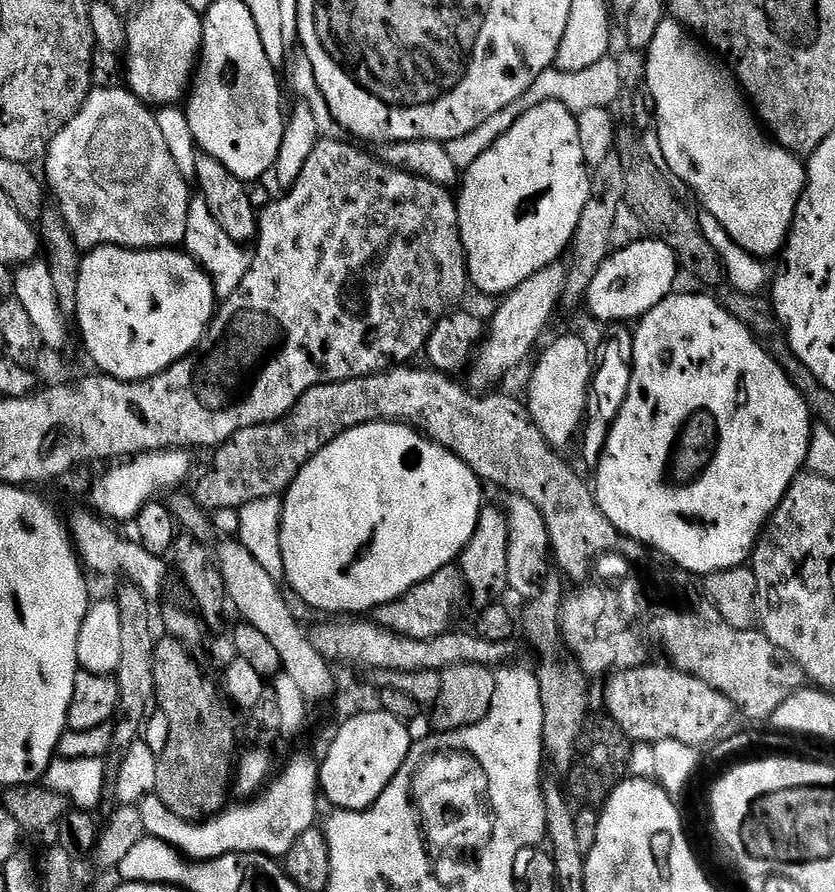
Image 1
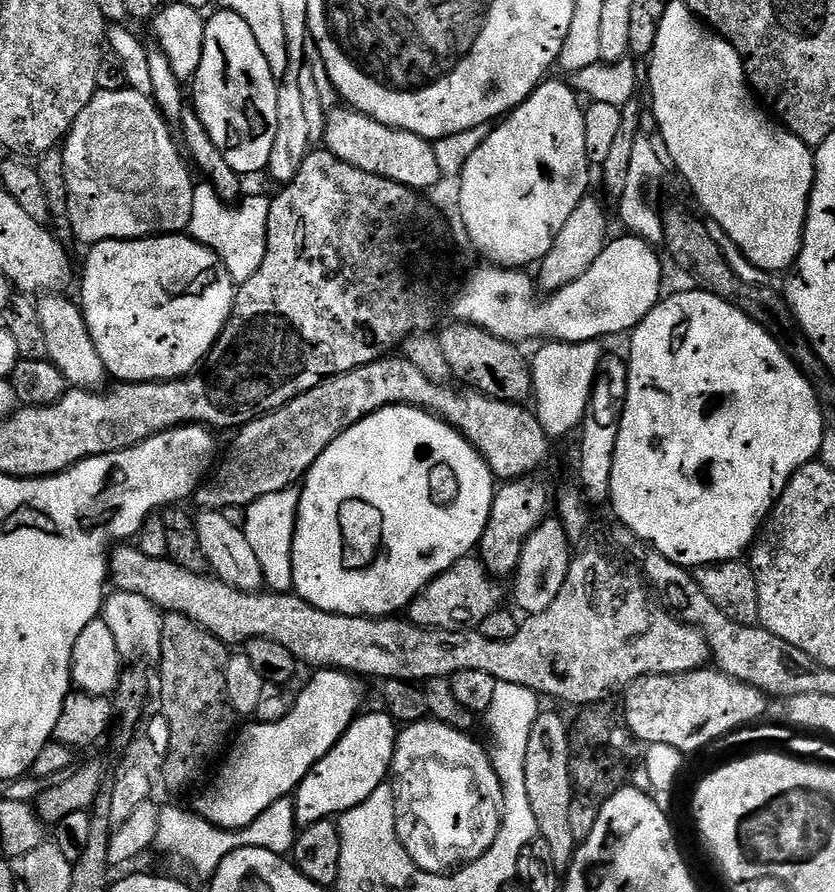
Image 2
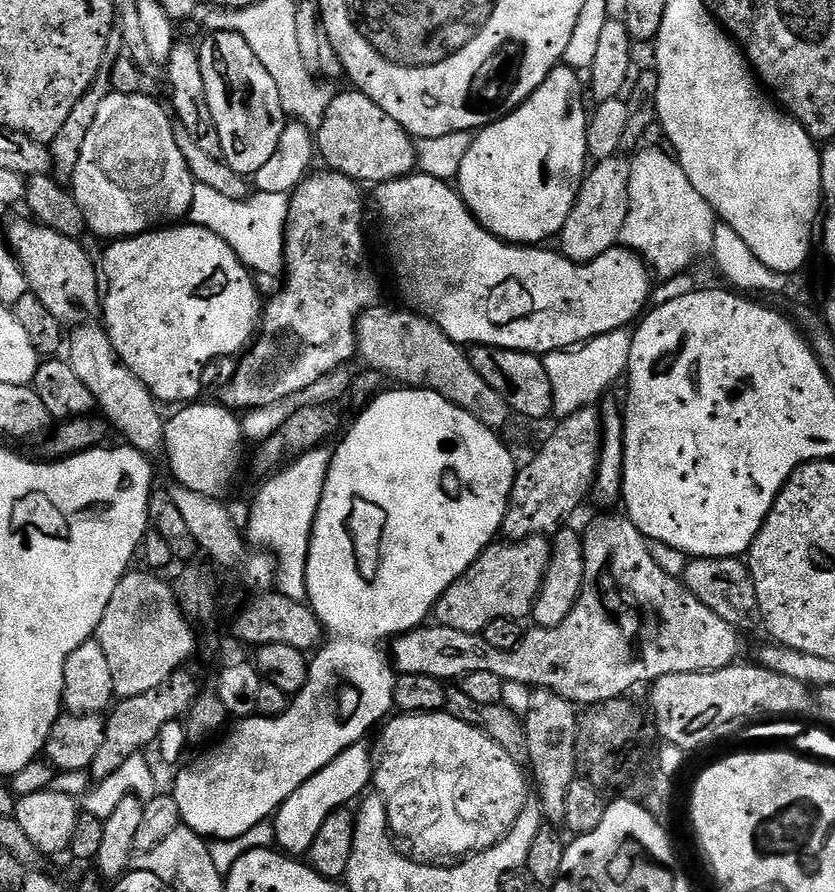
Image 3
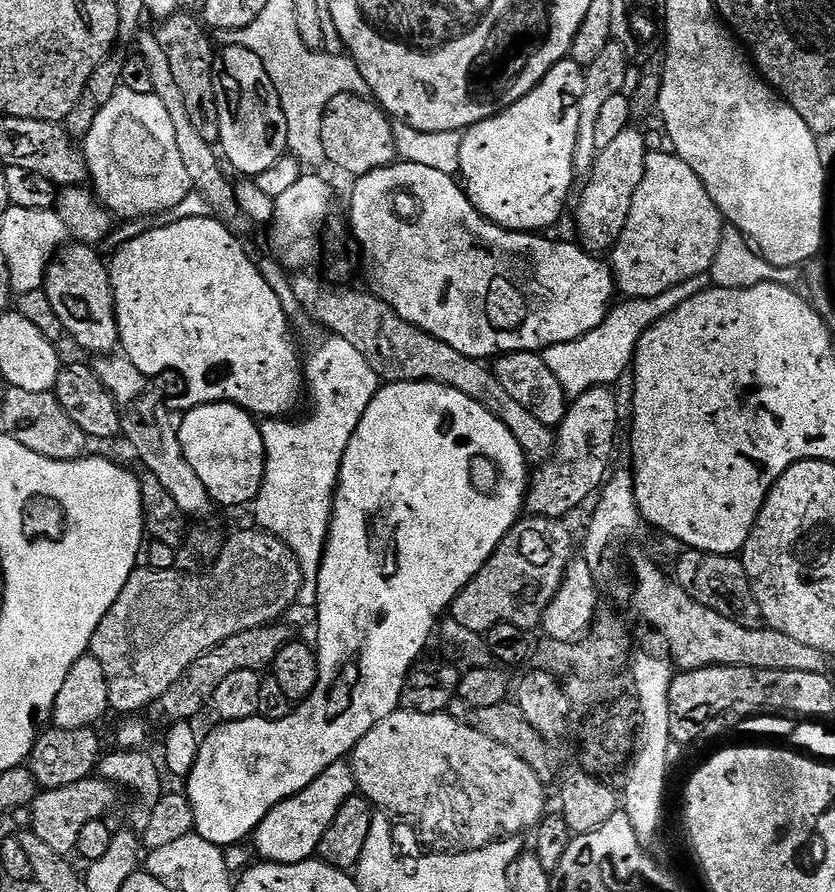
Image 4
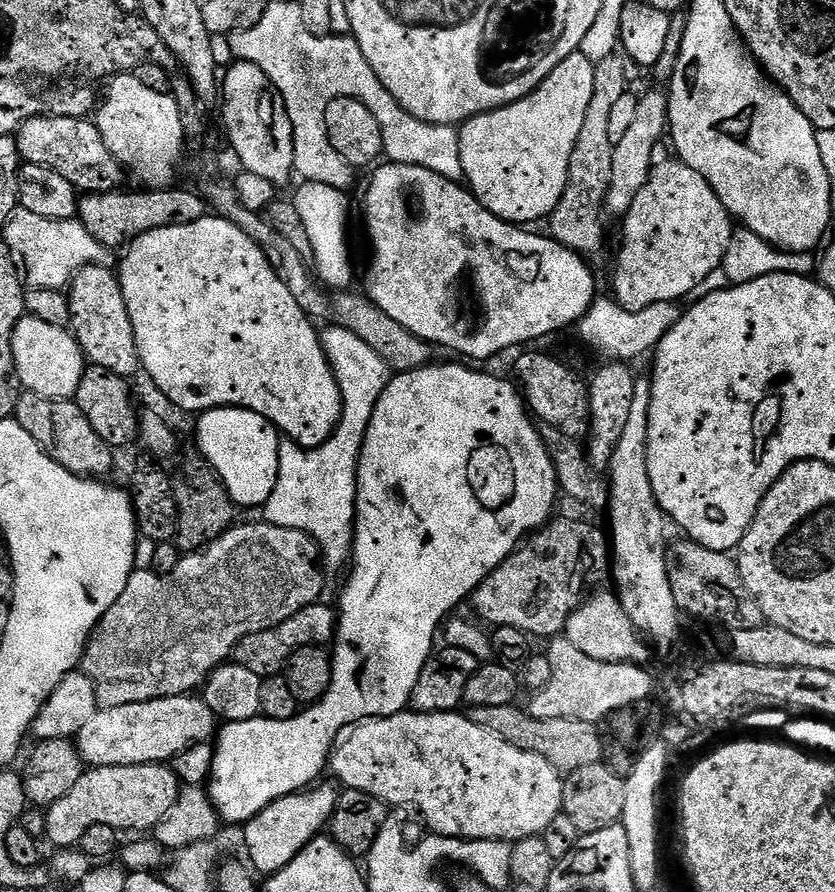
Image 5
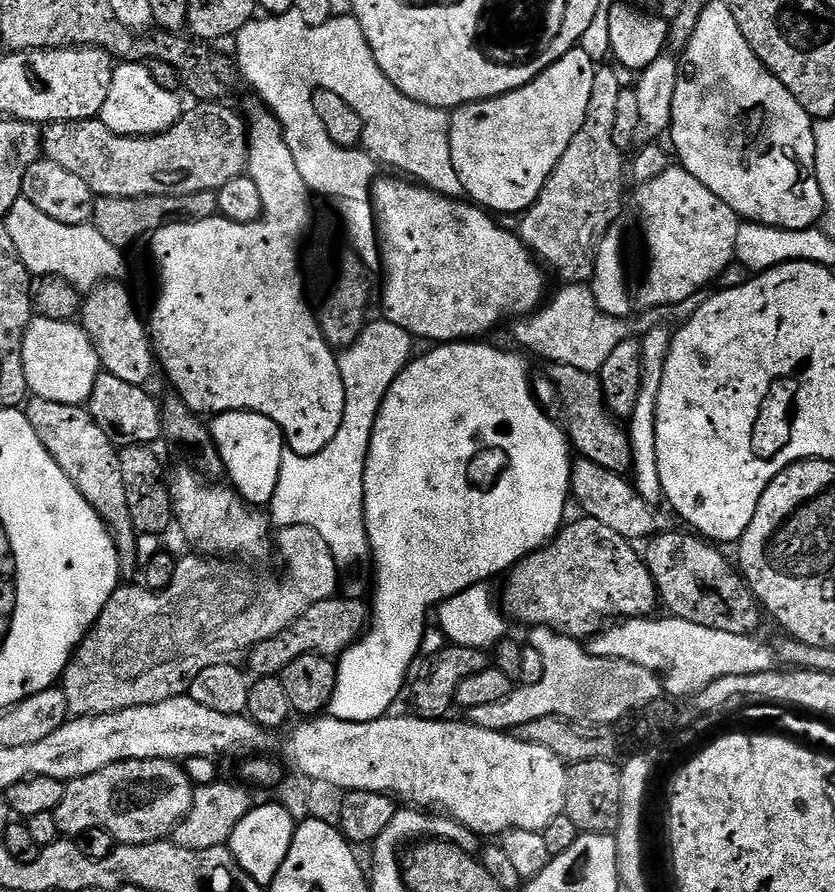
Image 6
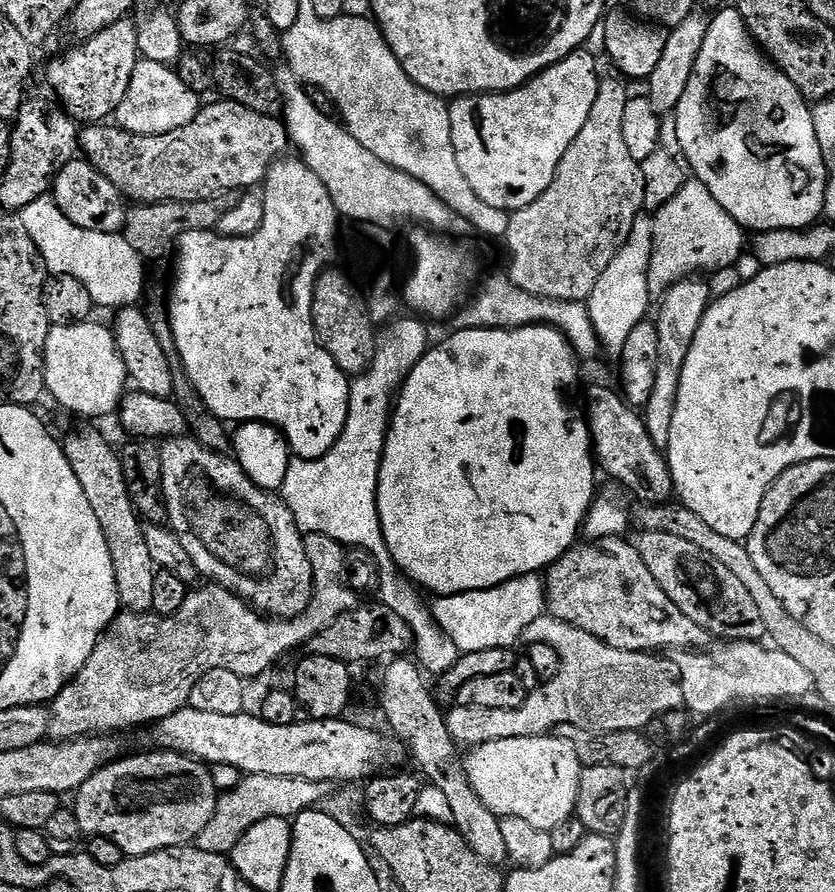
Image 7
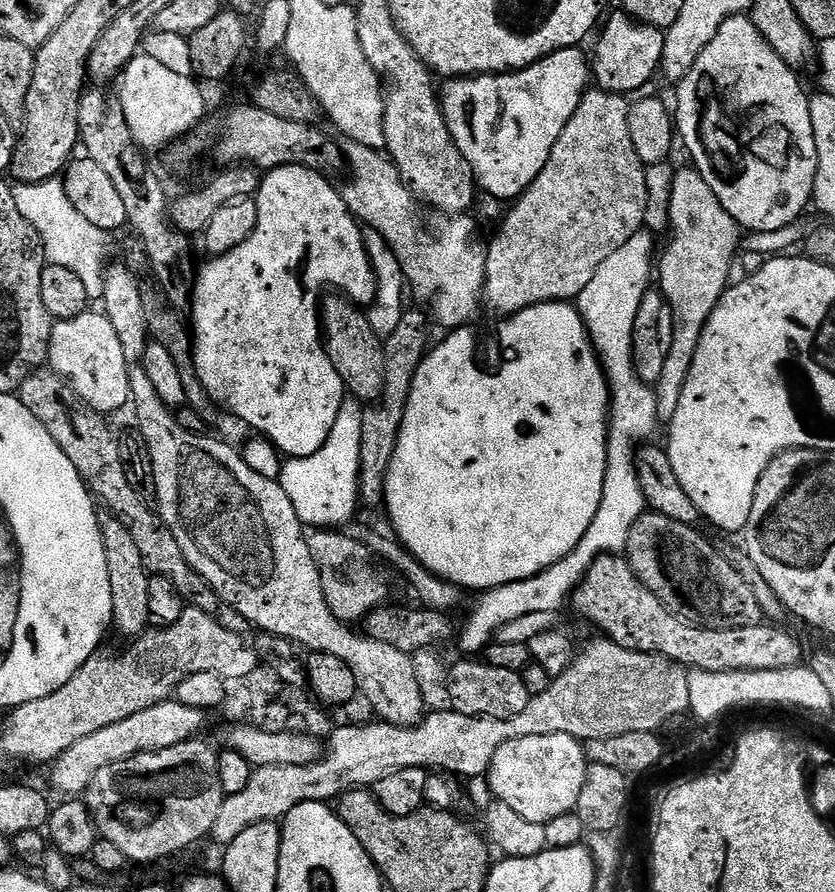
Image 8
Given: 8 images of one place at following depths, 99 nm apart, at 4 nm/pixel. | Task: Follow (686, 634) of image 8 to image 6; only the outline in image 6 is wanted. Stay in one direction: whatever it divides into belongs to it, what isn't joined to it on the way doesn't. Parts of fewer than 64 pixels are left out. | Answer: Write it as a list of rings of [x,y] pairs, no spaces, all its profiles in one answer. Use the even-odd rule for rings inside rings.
[[[579,519],[573,524],[565,523],[554,539],[538,551],[531,552],[507,573],[503,581],[502,608],[513,621],[521,620],[532,628],[549,628],[573,640],[583,641],[595,636],[617,618],[651,617],[656,604],[658,608],[658,593],[645,557],[632,549],[635,548],[633,541],[622,538],[622,534],[610,530],[610,526],[602,526],[602,522]]]

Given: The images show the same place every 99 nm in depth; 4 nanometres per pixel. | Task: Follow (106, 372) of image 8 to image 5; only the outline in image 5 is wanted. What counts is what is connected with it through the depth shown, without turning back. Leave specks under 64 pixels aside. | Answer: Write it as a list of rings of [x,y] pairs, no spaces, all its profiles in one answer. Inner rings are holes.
[[[27,314],[21,318],[12,335],[12,357],[17,381],[31,395],[47,400],[71,400],[84,381],[86,361],[75,335],[68,328],[42,322],[42,318]]]

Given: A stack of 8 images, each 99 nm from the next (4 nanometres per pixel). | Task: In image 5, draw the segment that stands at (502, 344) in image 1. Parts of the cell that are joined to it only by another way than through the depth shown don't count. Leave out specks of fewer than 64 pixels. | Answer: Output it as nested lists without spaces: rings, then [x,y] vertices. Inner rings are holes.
[[[663,91],[648,92],[638,99],[638,111],[634,114],[634,122],[630,130],[622,134],[622,138],[612,149],[612,165],[610,166],[610,182],[608,193],[604,199],[604,207],[609,217],[622,218],[634,206],[634,198],[638,198],[638,190],[646,186],[648,175],[654,167],[652,155],[656,152],[656,140],[665,139],[668,128],[668,97]]]

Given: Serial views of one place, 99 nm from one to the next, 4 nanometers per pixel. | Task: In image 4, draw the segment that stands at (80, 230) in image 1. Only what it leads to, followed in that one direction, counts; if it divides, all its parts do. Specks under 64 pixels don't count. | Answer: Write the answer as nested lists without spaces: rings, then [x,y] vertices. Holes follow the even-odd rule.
[[[119,87],[83,137],[82,151],[88,162],[91,191],[113,217],[140,220],[159,212],[168,214],[194,191],[182,164],[173,120],[153,94],[134,94],[134,90]]]

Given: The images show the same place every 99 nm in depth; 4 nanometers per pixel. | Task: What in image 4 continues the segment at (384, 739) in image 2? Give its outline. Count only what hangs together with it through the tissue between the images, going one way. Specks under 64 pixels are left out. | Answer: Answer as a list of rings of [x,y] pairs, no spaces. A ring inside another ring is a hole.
[[[351,763],[332,764],[322,770],[322,774],[318,774],[310,786],[286,798],[281,804],[275,804],[270,814],[266,814],[266,818],[262,818],[256,827],[254,836],[264,843],[264,852],[268,855],[265,857],[274,864],[297,864],[313,859],[322,842],[322,834],[326,834],[326,830],[330,830],[330,822],[334,822],[334,814],[338,814],[346,798],[357,795],[357,792]]]

